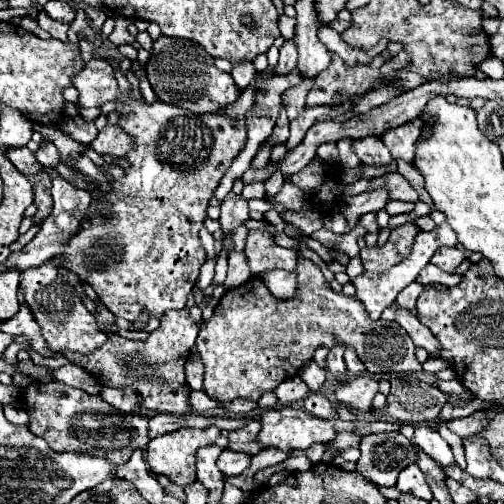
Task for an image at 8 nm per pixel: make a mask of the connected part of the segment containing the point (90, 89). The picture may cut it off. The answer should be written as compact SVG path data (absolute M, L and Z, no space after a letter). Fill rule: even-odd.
M91 59L85 67L71 77L73 87L79 91L79 107L101 107L115 99L115 75L111 65L103 59Z

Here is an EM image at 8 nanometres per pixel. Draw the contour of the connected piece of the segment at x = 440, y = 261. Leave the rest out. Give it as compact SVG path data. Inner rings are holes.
M439 247L435 251L435 255L431 257L431 263L441 267L447 273L453 273L461 265L463 259L465 259L465 253L461 249L457 249L457 247Z

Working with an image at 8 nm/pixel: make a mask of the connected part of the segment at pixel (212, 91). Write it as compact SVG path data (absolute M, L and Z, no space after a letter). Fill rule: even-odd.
M159 37L153 43L151 59L147 61L147 77L159 99L165 103L175 103L183 109L191 109L193 113L217 113L221 107L237 101L241 93L233 77L219 71L213 63L213 57L209 57L201 47L185 45L183 41L167 37ZM183 53L187 57L183 57Z

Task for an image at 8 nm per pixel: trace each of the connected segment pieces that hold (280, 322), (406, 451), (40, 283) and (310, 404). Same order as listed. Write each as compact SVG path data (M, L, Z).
M301 257L295 273L295 297L277 299L261 279L249 279L241 287L229 289L215 307L213 317L199 323L197 351L205 365L205 393L211 399L233 401L243 397L257 401L265 391L273 391L281 381L295 377L303 363L313 359L317 347L331 349L333 337L345 347L355 347L369 373L421 371L413 341L395 321L371 321L363 303L334 292L309 259Z
M373 433L361 439L357 471L381 487L393 487L399 471L417 461L417 447L401 433Z
M49 259L35 271L23 271L21 289L51 351L69 349L77 353L91 353L95 351L95 347L101 347L105 343L105 335L95 327L95 317L81 301L81 297L85 295L83 283L71 271L57 267L53 259Z
M311 393L305 399L305 409L311 413L323 413L323 417L335 417L335 409L333 409L331 401L319 393Z

